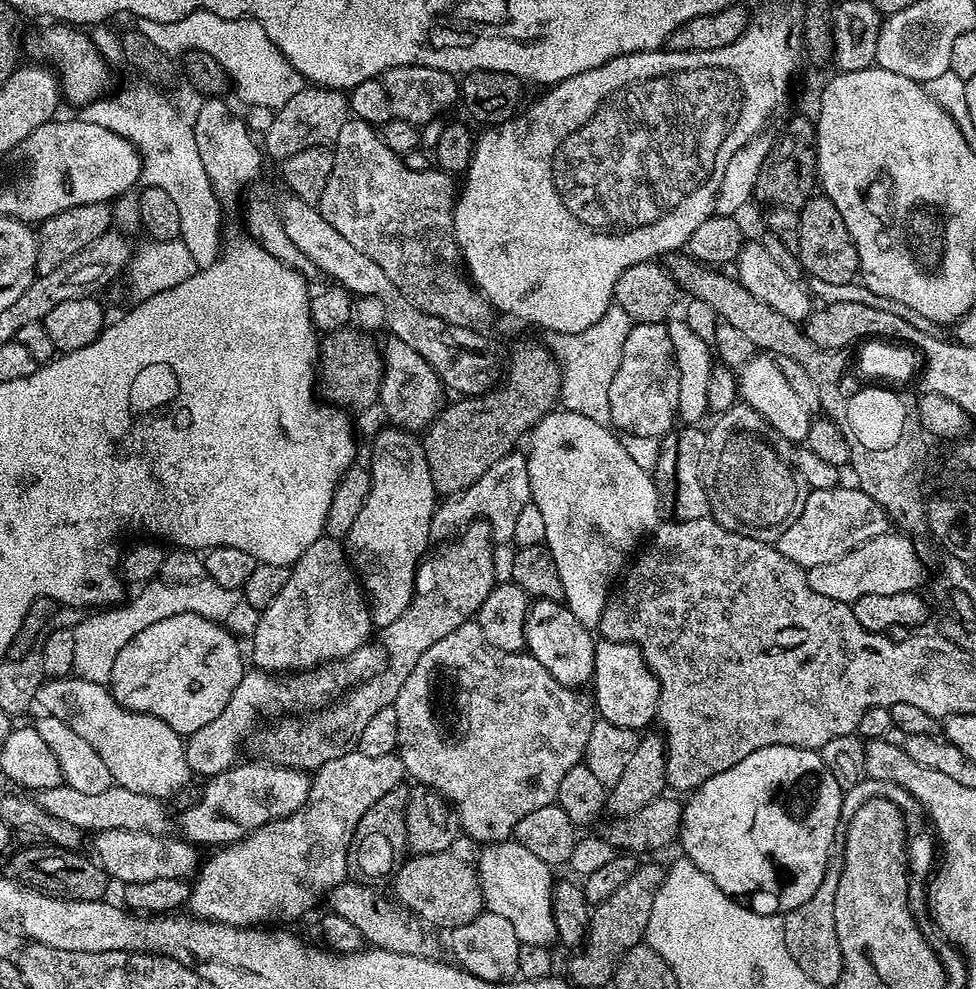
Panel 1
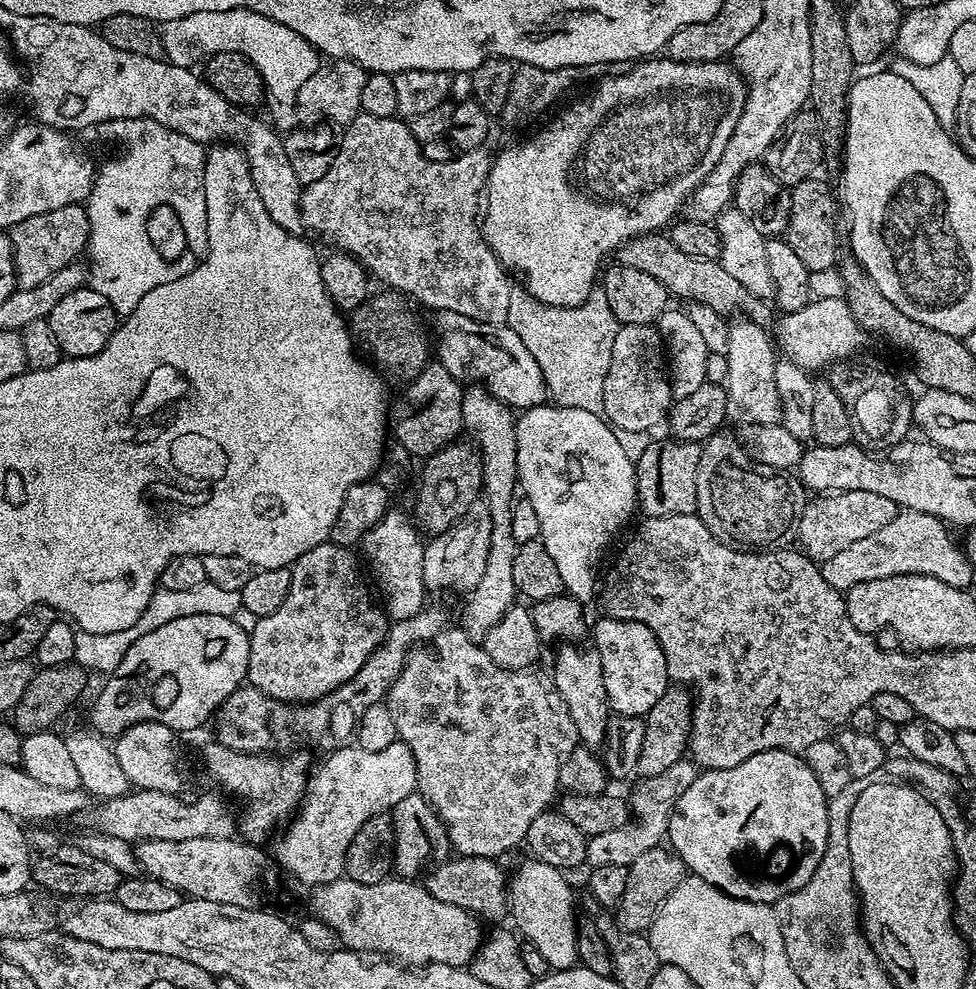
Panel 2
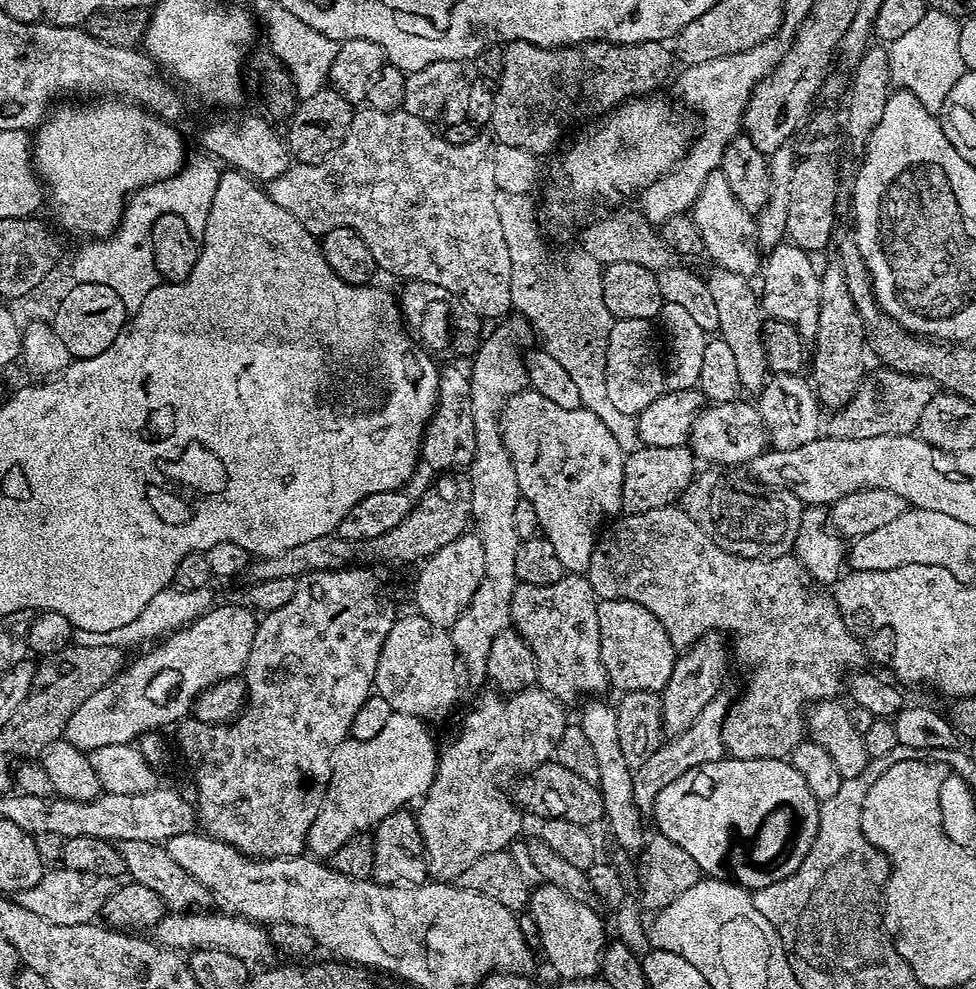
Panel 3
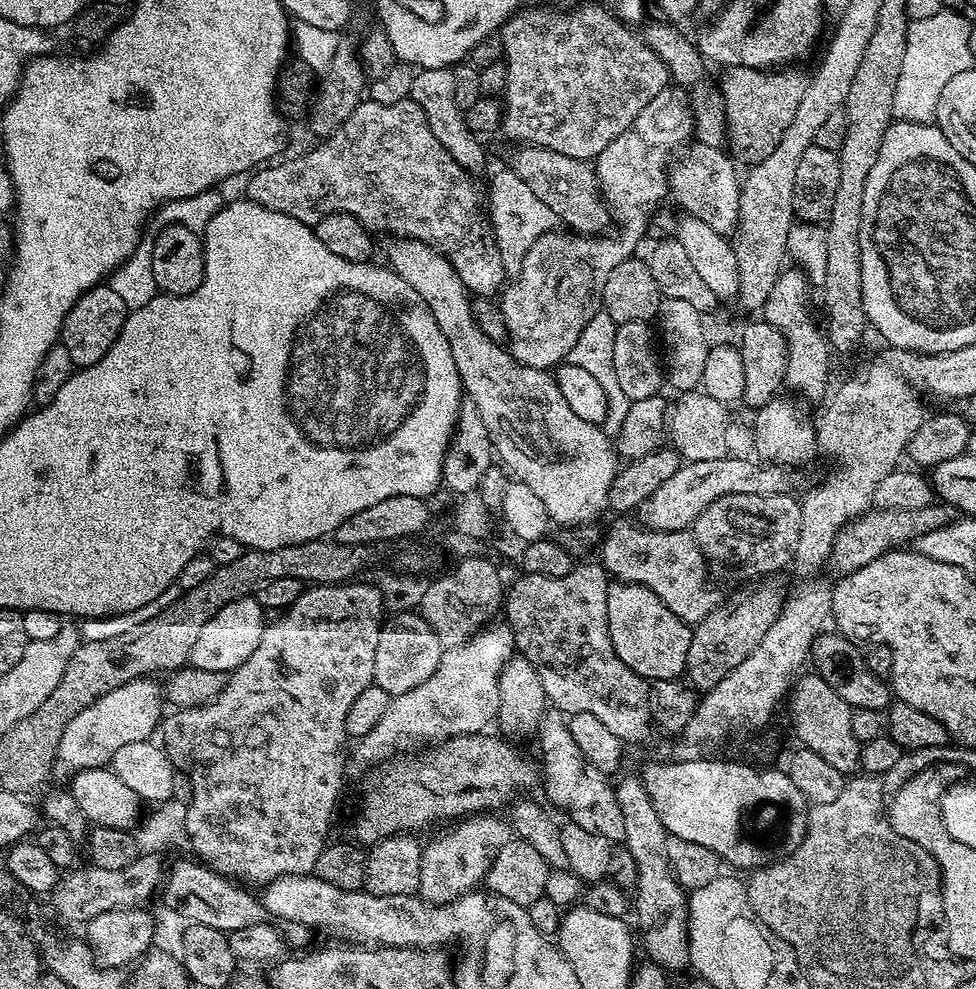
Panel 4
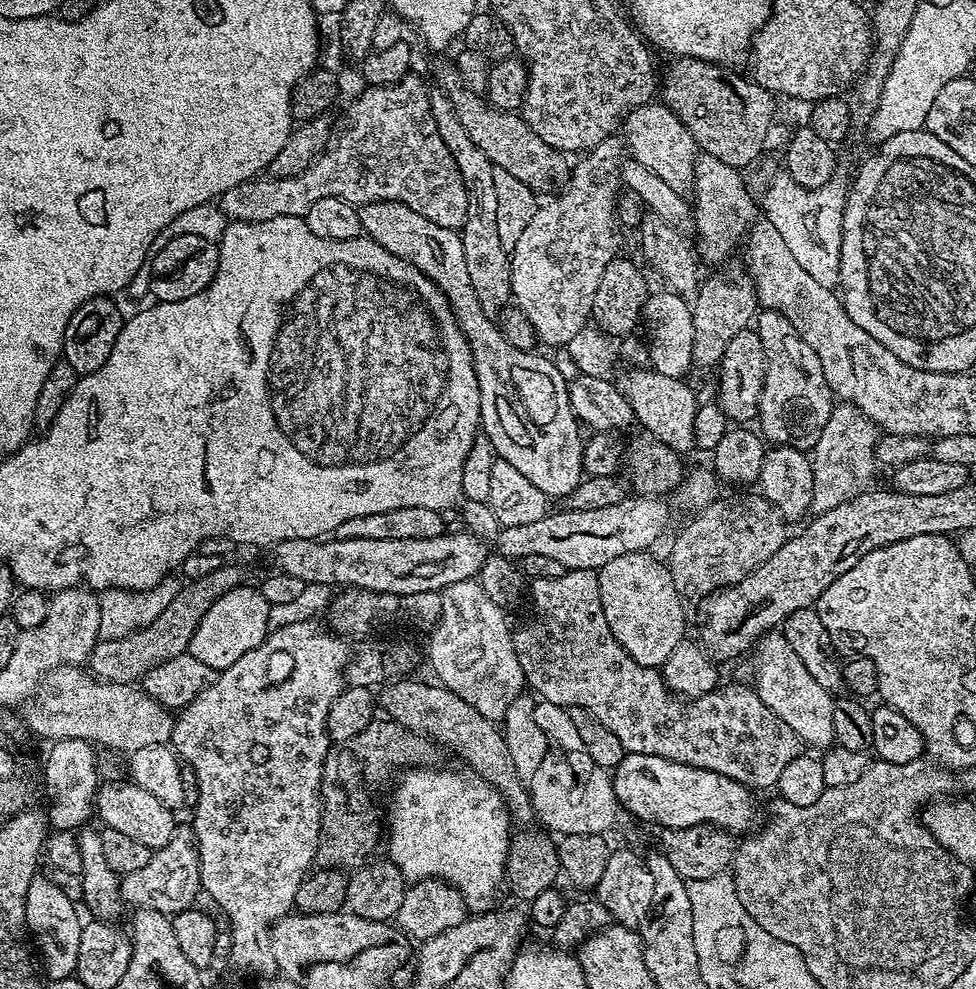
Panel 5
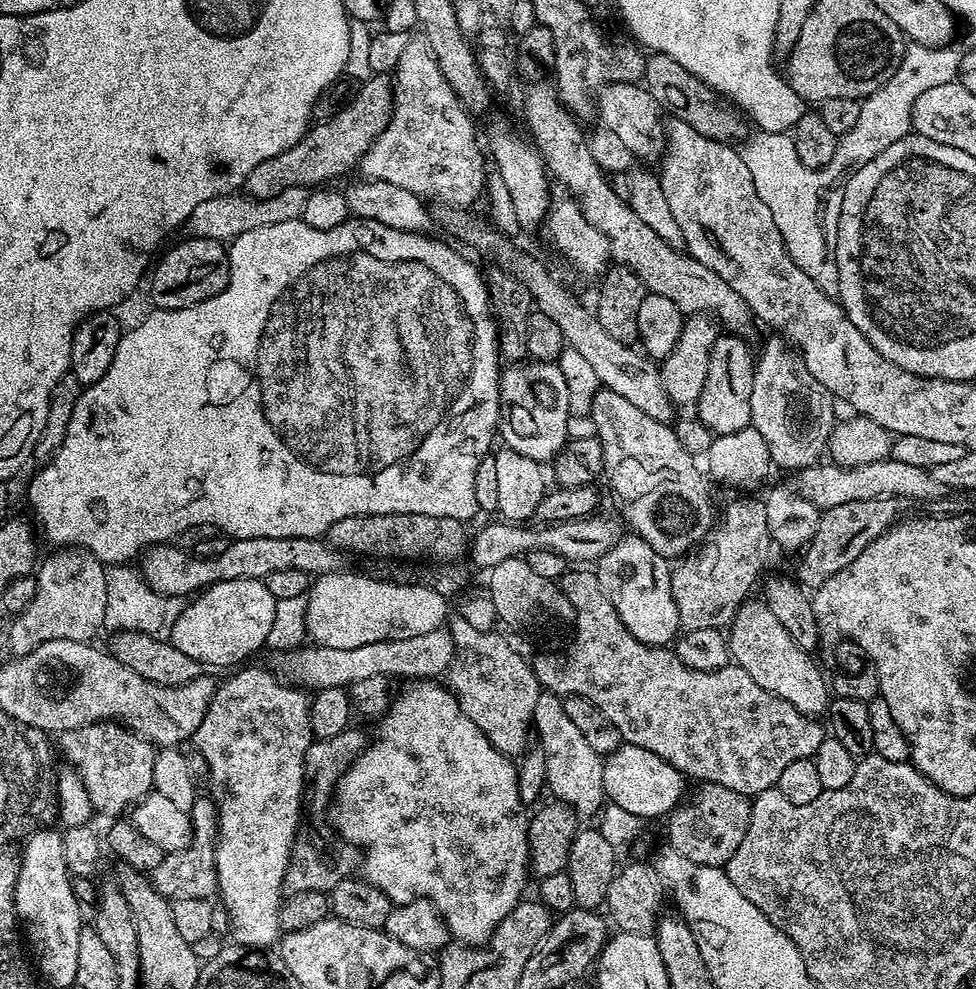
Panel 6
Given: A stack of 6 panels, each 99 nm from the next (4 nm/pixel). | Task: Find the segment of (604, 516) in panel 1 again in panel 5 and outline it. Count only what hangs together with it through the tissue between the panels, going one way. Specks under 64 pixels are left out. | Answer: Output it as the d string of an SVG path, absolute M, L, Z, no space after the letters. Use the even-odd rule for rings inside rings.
M377 202L366 204L360 208L360 227L363 235L368 236L378 246L390 250L398 258L413 264L415 268L440 287L440 293L448 299L452 313L456 315L460 329L468 339L472 351L472 369L478 378L480 391L480 423L483 435L490 438L497 457L510 466L515 466L542 494L549 498L566 498L578 486L584 471L585 433L576 419L568 397L569 381L560 373L548 356L539 356L539 351L518 350L518 346L510 346L503 334L501 325L482 310L482 302L478 302L478 294L474 294L474 286L470 286L470 273L466 270L466 254L462 250L462 238L455 228L438 226L438 222L430 222L418 210L410 210L410 206L395 202Z

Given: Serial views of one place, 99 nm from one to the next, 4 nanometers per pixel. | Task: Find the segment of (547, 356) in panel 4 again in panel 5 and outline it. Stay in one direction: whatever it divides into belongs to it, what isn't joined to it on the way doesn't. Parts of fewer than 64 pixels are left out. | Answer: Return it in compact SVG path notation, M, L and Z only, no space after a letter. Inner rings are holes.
M619 139L603 140L598 146L589 148L571 165L568 183L551 198L539 205L526 225L526 230L518 237L518 242L510 249L512 257L512 300L530 318L536 331L536 339L541 345L568 346L584 328L584 323L592 320L594 294L598 294L598 282L606 266L617 259L616 252L616 195L622 192L620 165L622 144Z

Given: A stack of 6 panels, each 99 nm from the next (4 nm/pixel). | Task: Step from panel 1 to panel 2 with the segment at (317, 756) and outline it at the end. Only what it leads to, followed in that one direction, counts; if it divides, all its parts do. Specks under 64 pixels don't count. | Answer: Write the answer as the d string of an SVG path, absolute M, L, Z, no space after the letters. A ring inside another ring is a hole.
M431 606L423 607L412 618L395 621L389 627L384 642L376 647L374 654L370 654L362 670L358 670L358 674L354 674L350 682L319 700L286 704L283 700L267 696L250 682L245 682L238 690L234 690L234 694L230 694L230 698L226 698L226 702L222 702L216 712L215 739L230 750L249 752L255 756L288 754L301 746L308 746L304 744L313 744L314 747L321 748L321 753L324 754L345 747L355 737L362 714L366 714L370 706L381 703L387 697L389 688L404 669L404 663L408 661L412 649L433 640L449 624L447 614L442 609Z

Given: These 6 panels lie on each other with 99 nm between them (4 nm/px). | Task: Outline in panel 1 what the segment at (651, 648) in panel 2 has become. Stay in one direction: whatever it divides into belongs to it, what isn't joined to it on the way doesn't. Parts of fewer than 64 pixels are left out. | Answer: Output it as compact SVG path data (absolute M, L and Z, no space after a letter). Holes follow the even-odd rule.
M596 640L594 674L590 684L591 688L593 687L591 695L594 697L594 708L599 719L614 722L614 726L637 730L647 729L647 724L656 720L660 697L658 680L648 669L646 658L642 658L636 646L629 644L627 640Z

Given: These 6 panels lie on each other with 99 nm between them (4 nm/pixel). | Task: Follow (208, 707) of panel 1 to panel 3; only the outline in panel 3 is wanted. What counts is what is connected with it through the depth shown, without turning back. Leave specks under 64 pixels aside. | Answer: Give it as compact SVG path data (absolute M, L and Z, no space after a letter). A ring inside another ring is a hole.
M217 603L204 616L161 639L156 645L161 644L148 654L148 684L136 684L135 670L131 666L125 667L106 686L102 686L98 694L86 698L86 702L78 706L76 713L70 717L70 722L66 722L63 739L73 744L80 752L90 754L102 746L132 744L148 733L163 730L167 724L169 726L179 724L191 713L192 704L196 699L210 686L243 673L244 664L248 661L254 642L258 620L251 607L241 604Z

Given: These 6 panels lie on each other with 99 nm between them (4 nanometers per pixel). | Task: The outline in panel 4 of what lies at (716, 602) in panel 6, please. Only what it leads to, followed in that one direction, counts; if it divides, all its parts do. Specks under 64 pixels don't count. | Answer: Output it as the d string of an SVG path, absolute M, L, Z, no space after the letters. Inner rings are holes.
M726 494L696 520L696 544L709 561L733 560L741 564L740 572L752 578L776 574L779 568L792 564L792 552L798 542L800 529L800 500L792 494L763 496L762 494Z

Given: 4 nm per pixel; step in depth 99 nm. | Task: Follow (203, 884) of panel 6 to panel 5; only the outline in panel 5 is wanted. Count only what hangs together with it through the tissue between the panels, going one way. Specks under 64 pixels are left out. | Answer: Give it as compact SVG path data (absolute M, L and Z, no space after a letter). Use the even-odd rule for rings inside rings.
M178 828L169 842L153 851L146 865L121 877L120 897L131 907L158 910L173 916L191 907L201 893L200 859L197 856L196 838L190 828Z

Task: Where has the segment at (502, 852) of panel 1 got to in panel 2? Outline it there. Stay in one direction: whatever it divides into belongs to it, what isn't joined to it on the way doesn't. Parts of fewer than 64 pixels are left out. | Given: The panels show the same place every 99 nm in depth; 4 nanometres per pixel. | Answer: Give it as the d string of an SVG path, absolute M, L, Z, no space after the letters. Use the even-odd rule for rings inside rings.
M528 858L510 876L510 916L516 919L516 924L520 927L519 935L541 952L542 958L546 958L549 969L552 970L571 968L577 963L578 904L574 896L572 900L572 888L564 876L567 875L561 869L535 858Z

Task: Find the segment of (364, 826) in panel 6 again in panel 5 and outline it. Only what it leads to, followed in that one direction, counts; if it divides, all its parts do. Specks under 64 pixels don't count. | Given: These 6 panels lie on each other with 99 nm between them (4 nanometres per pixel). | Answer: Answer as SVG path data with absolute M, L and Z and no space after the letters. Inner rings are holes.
M408 770L404 780L396 784L392 801L386 804L387 859L398 866L405 881L443 880L460 891L465 909L479 914L489 911L497 903L500 887L506 884L504 864L508 861L510 817L500 792L485 780L456 780L455 776L436 770Z

